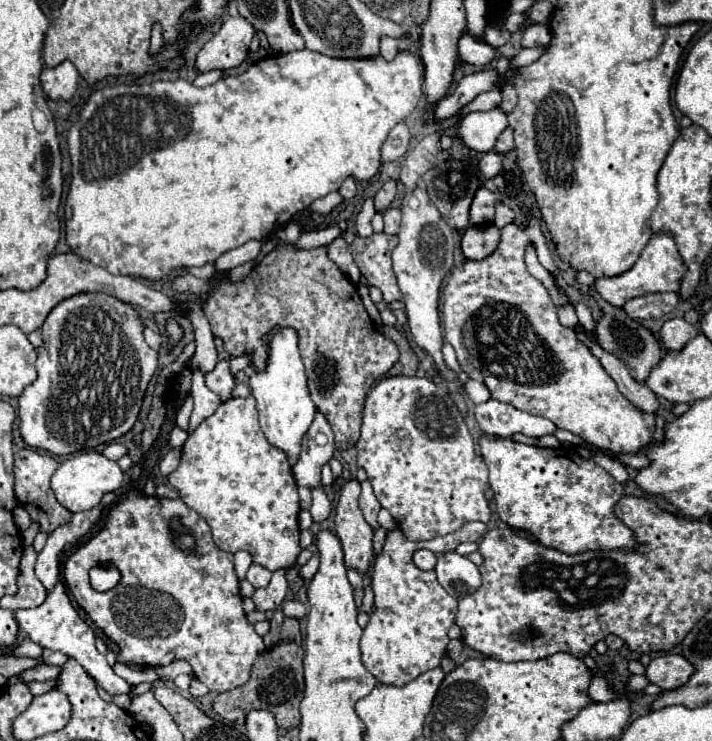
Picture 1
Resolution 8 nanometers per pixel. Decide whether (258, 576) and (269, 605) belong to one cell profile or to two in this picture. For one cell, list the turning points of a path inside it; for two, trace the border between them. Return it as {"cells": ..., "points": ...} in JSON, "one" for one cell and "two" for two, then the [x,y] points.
{"cells":"two","points":[[255,589],[261,589],[262,587],[266,587],[266,585],[268,585],[270,579],[272,578],[273,570]]}

